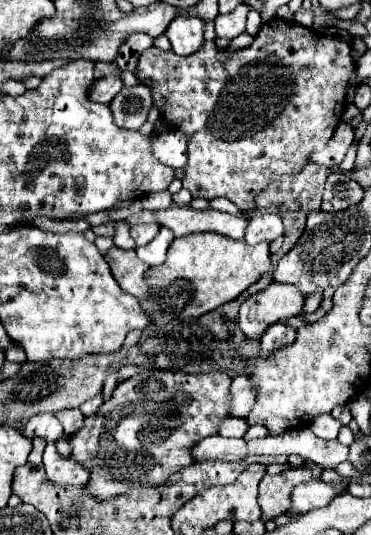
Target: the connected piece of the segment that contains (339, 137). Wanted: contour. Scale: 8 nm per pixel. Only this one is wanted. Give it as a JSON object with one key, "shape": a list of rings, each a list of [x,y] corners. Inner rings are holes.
{"shape":[[[342,122],[336,128],[334,136],[328,140],[328,144],[322,150],[316,150],[314,154],[310,154],[308,162],[322,164],[322,166],[326,166],[330,170],[338,170],[338,166],[344,160],[346,150],[352,144],[352,140],[354,140],[354,128],[350,124],[346,124],[346,122]]]}

